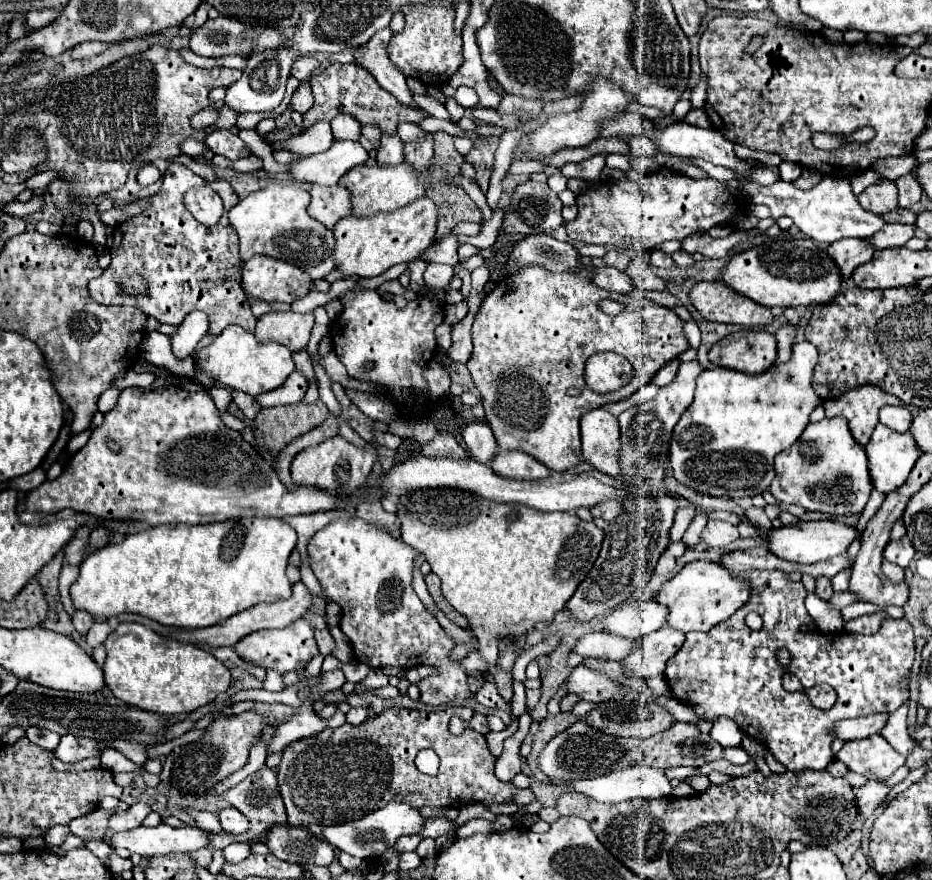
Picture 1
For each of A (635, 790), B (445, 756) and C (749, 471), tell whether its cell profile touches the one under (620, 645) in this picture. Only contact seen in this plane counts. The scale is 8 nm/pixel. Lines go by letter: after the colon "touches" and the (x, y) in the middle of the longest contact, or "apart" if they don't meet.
A: apart
B: apart
C: apart

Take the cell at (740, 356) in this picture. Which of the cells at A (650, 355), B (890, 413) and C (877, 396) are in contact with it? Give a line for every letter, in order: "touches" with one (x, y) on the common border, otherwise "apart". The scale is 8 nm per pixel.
A: apart
B: apart
C: apart

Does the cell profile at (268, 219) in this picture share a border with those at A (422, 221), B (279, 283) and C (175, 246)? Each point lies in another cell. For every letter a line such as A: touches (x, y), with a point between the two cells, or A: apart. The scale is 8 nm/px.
A: touches (333, 249)
B: touches (281, 260)
C: touches (234, 230)

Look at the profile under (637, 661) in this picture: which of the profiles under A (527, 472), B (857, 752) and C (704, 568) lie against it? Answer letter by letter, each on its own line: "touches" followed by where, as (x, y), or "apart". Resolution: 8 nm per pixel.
A: apart
B: apart
C: touches (675, 628)

